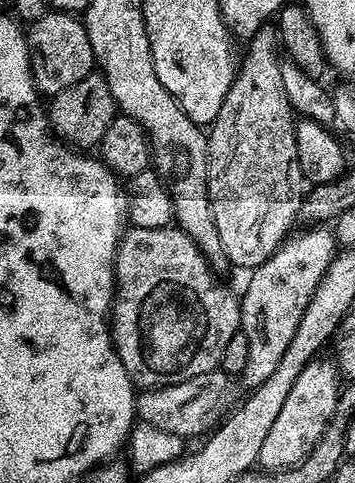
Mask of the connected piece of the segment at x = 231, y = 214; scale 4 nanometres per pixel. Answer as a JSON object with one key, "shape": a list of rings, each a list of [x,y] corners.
{"shape":[[[264,27],[256,31],[246,42],[247,54],[242,54],[241,64],[238,66],[235,81],[229,89],[229,95],[225,95],[225,103],[221,103],[221,111],[217,119],[211,122],[207,133],[207,198],[213,211],[213,223],[217,223],[217,235],[221,235],[221,247],[225,247],[225,255],[232,266],[240,265],[246,271],[253,271],[261,263],[265,263],[276,253],[280,245],[292,232],[291,224],[303,211],[305,200],[305,174],[301,163],[297,159],[297,139],[295,138],[295,127],[297,114],[291,108],[289,99],[285,95],[285,83],[281,79],[281,42],[278,32],[274,28]]]}

